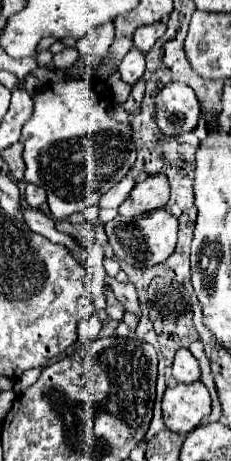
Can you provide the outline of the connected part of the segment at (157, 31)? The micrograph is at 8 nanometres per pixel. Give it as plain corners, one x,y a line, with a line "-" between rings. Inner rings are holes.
154,22
150,26
142,26
142,28
138,28
134,32
134,46
142,48
142,52
146,54
164,32
166,32
166,24
164,22

